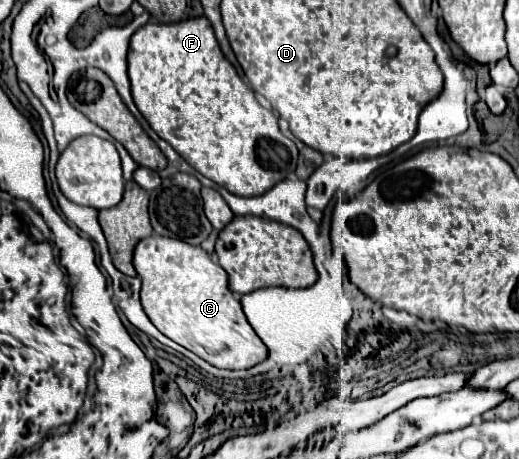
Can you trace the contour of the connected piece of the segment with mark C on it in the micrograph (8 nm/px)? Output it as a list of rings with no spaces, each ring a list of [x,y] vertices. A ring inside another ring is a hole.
[[[151,235],[137,243],[133,253],[133,265],[141,279],[141,305],[153,325],[169,339],[219,369],[249,369],[251,365],[257,365],[267,357],[265,343],[257,337],[257,333],[253,333],[253,327],[249,325],[249,321],[245,321],[239,299],[227,287],[225,269],[213,263],[201,247],[193,247],[185,241],[171,237]]]

